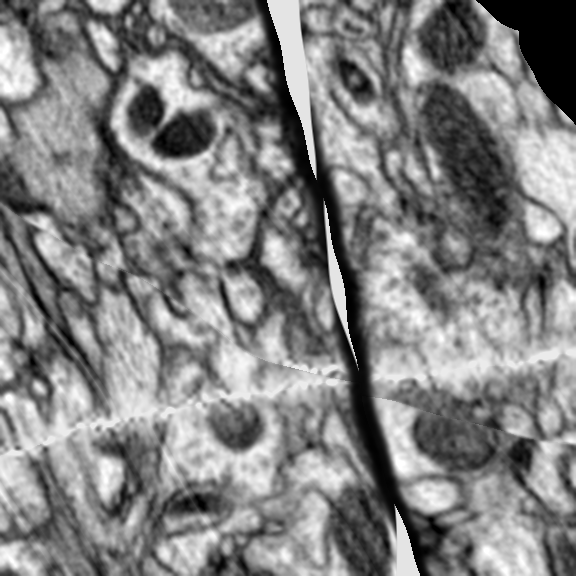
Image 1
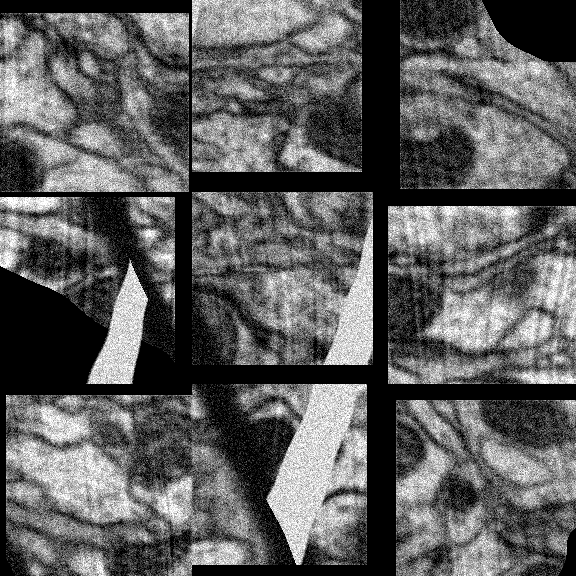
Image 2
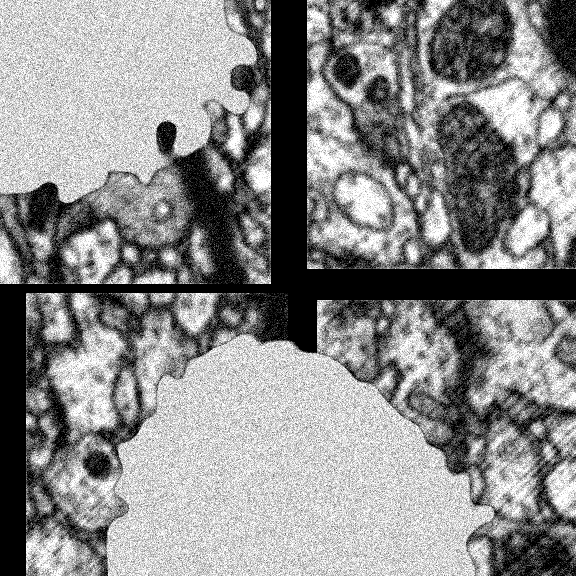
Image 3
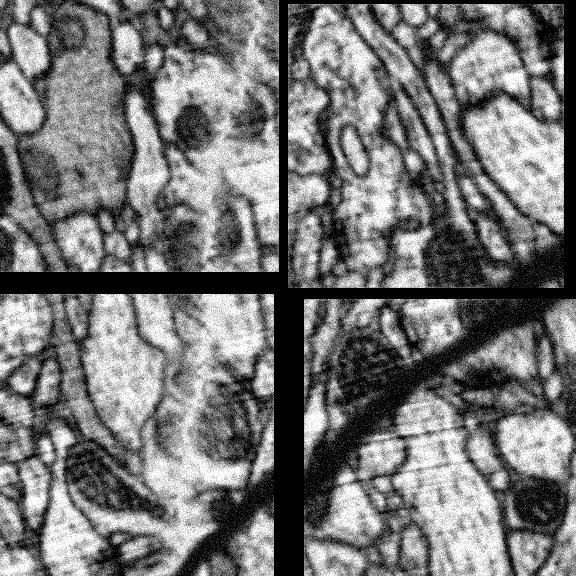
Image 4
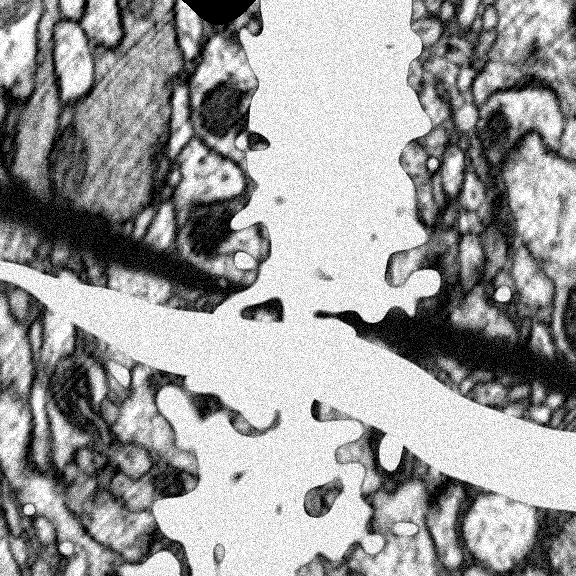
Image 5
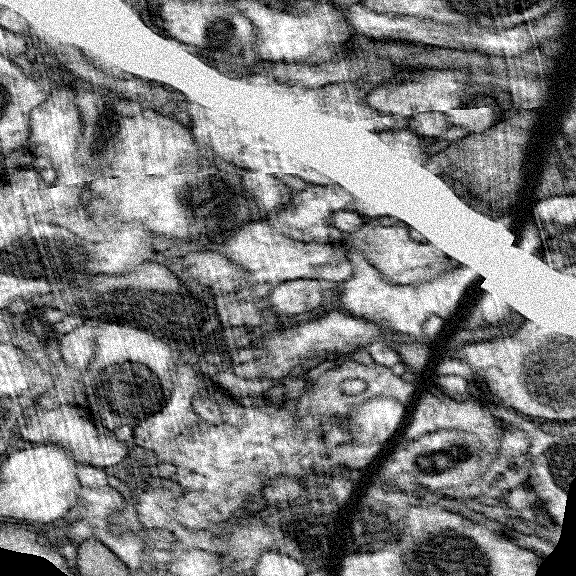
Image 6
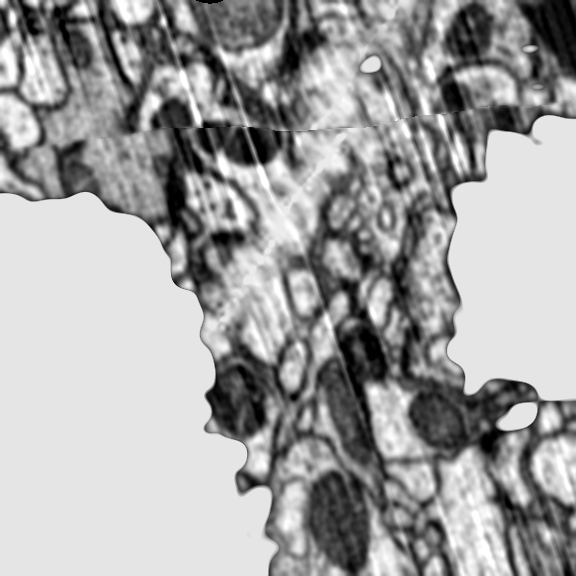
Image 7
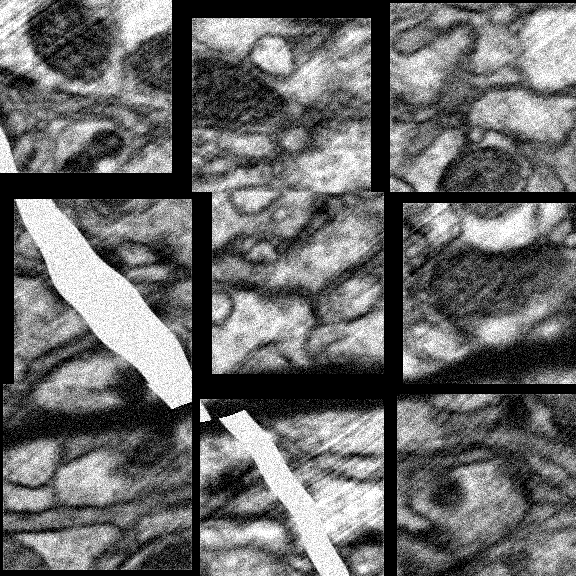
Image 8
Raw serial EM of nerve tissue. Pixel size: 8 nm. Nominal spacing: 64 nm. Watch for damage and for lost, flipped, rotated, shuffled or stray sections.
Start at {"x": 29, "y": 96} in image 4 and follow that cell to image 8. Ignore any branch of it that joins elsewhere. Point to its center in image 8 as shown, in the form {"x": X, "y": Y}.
{"x": 97, "y": 478}

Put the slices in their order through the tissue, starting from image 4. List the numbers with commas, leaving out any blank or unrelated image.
4, 2, 5, 7, 1, 6, 8, 3

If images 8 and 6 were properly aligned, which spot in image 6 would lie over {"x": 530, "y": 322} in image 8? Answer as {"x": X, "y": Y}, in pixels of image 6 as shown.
{"x": 112, "y": 275}

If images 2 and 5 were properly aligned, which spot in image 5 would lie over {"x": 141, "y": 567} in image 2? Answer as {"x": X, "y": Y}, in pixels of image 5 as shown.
{"x": 70, "y": 405}

